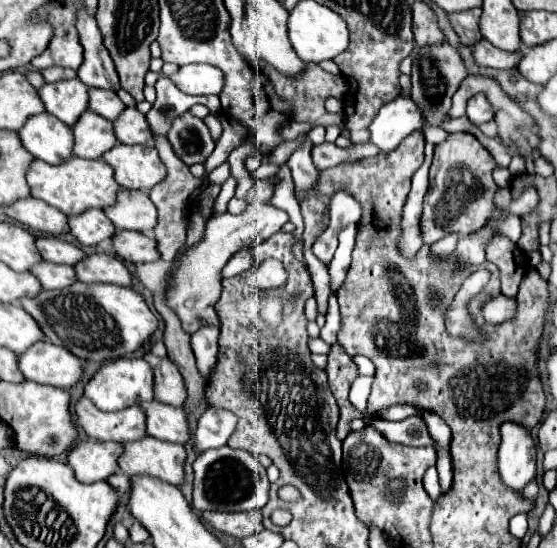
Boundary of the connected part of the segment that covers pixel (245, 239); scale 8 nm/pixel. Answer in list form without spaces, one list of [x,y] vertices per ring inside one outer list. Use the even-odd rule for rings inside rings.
[[[266,205],[264,209],[248,209],[242,215],[220,213],[220,215],[214,215],[208,221],[204,239],[198,245],[186,249],[176,259],[172,279],[170,279],[170,285],[168,285],[166,303],[168,303],[168,307],[172,307],[176,311],[176,315],[182,321],[182,327],[188,333],[196,333],[200,329],[200,325],[202,327],[204,325],[214,325],[214,327],[220,325],[214,305],[220,299],[220,291],[222,291],[220,271],[226,265],[226,261],[236,251],[250,247],[252,241],[256,241],[258,237],[268,239],[274,233],[278,233],[286,221],[288,221],[288,213],[282,211],[282,209],[274,209],[270,205]]]

